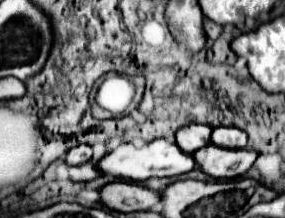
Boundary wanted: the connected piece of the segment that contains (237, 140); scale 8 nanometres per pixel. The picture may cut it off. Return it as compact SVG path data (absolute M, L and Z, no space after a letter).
M216 127L212 131L210 141L224 149L244 149L246 147L246 133L238 131L236 127Z

